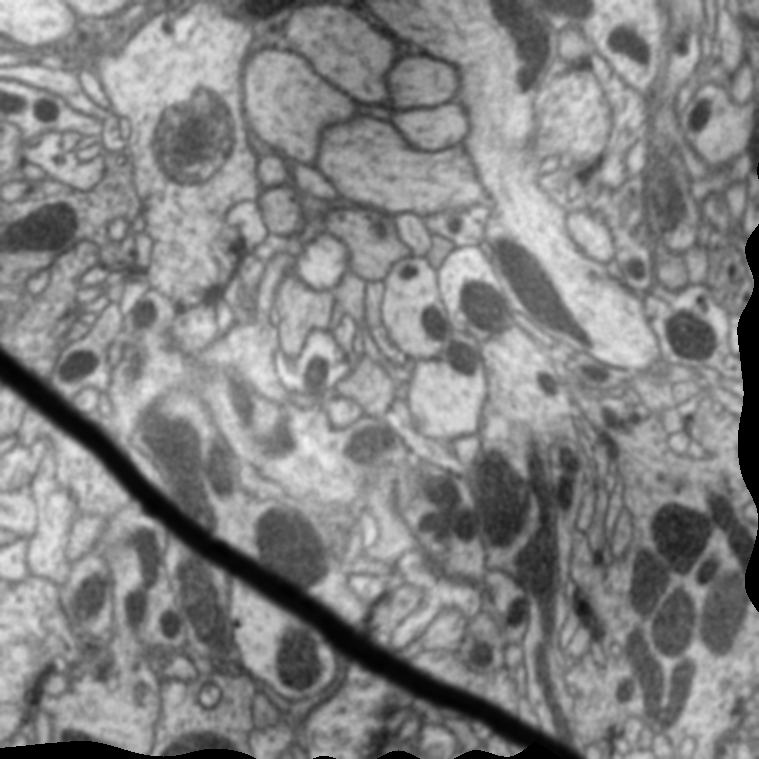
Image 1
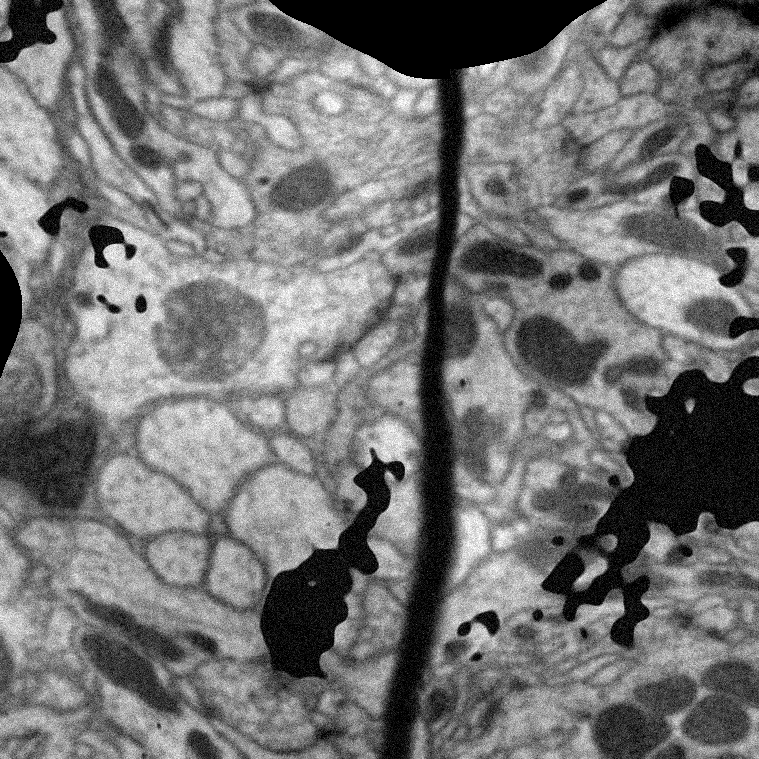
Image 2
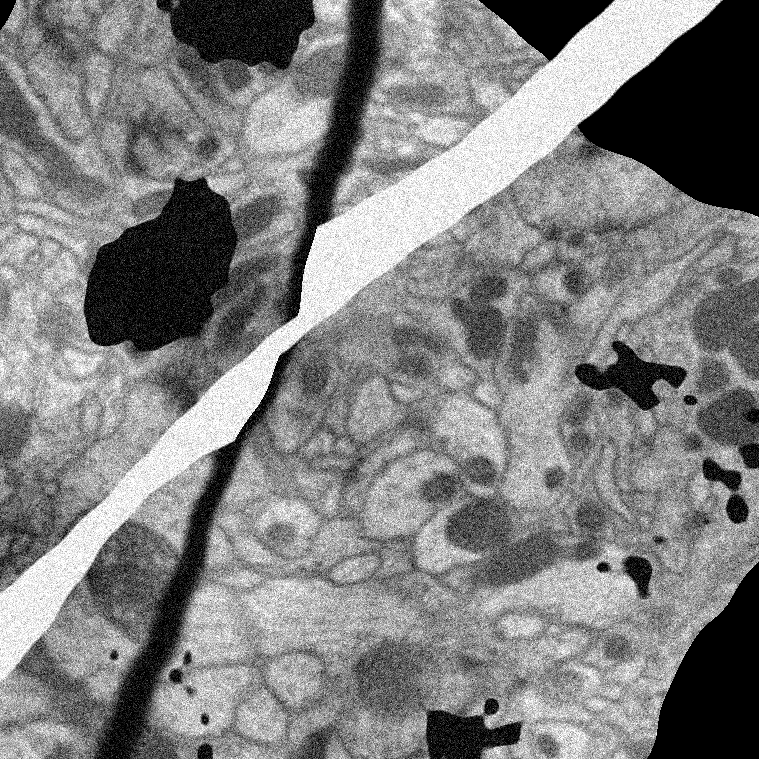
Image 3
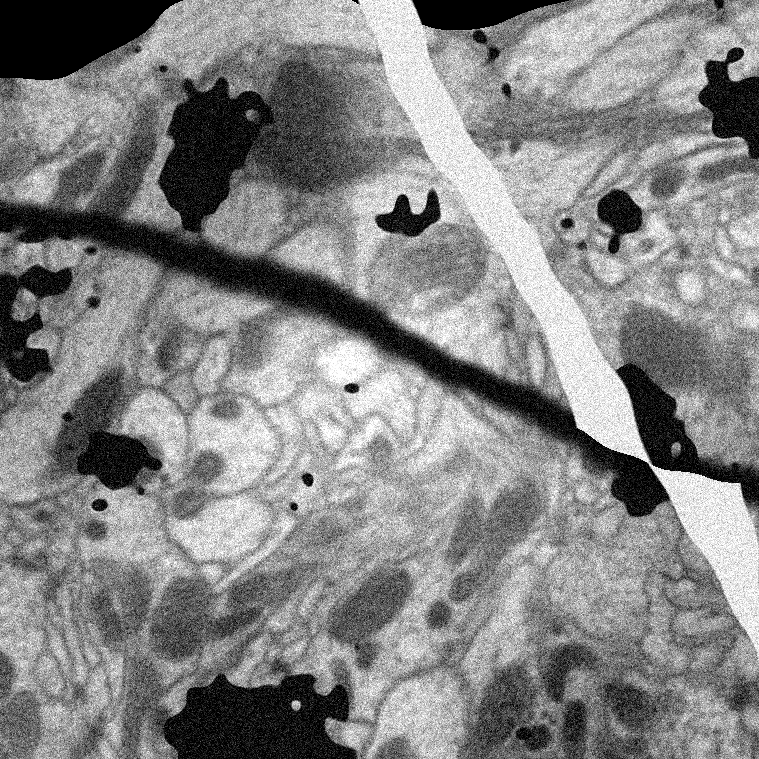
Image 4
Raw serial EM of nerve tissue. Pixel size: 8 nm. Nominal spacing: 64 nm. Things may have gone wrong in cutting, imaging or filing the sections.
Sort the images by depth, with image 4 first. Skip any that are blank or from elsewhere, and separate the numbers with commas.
4, 1, 2, 3

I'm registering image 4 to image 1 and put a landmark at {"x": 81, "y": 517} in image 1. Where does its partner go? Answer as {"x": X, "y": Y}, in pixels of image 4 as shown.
{"x": 625, "y": 634}

